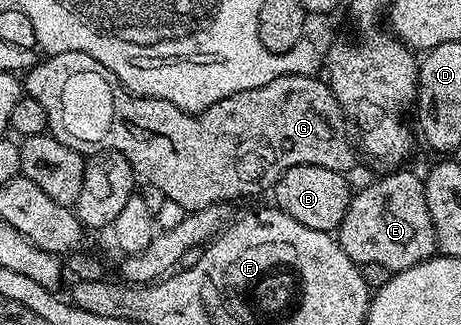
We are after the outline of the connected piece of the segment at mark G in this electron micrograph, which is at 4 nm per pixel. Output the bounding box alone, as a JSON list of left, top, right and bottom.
[21,52,355,214]

